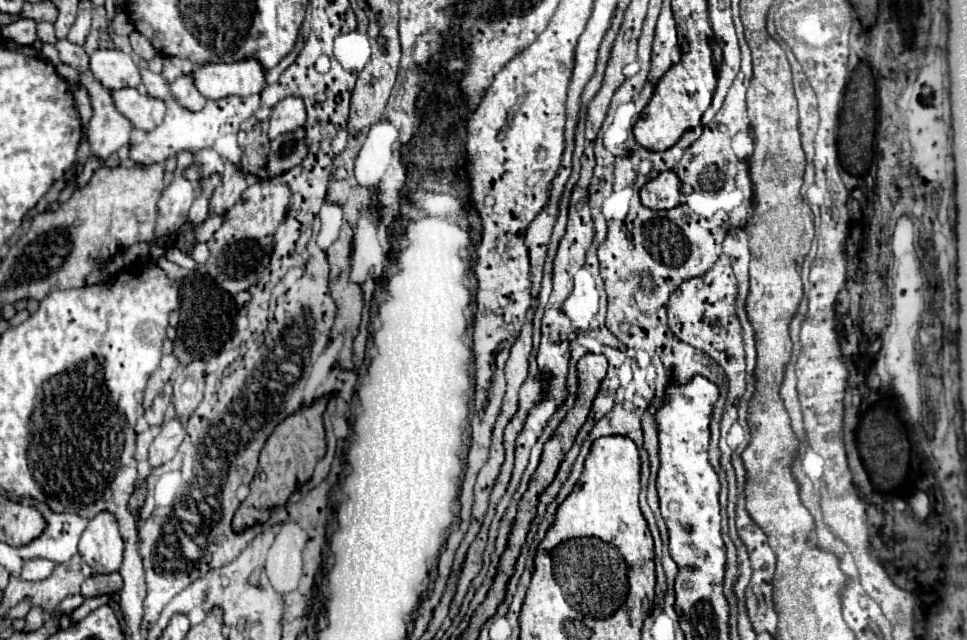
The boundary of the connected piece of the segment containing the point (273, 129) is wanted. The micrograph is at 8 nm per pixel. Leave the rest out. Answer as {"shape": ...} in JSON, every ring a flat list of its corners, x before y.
{"shape":[[286,97,274,105,274,113,270,119,270,139,294,131,306,123,306,105,302,103,302,97]]}

